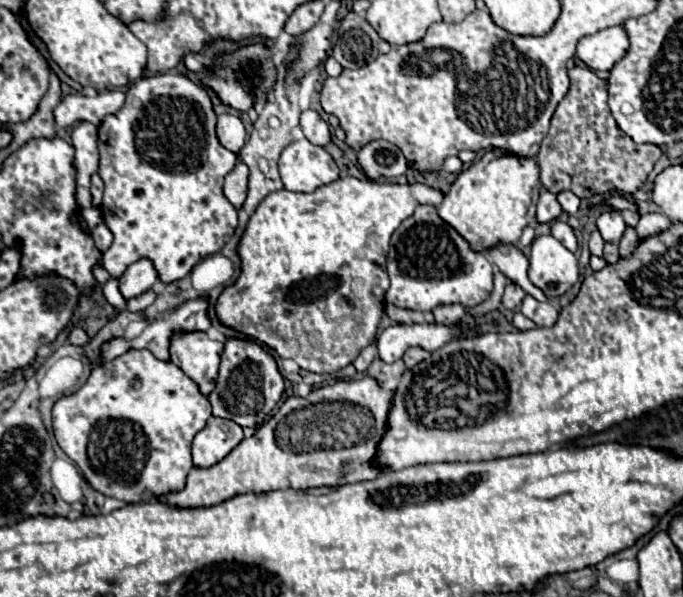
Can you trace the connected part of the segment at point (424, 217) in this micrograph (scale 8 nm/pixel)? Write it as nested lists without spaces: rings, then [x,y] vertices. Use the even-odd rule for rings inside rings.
[[[420,206],[420,210],[404,220],[392,234],[388,276],[390,288],[386,292],[386,302],[408,310],[432,310],[438,304],[452,302],[476,306],[492,292],[492,266],[486,256],[472,252],[468,242],[464,242],[464,238],[436,214],[434,206]]]

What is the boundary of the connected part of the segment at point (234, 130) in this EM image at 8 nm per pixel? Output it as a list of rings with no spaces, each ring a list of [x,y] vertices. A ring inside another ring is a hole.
[[[220,114],[218,124],[216,124],[216,132],[218,132],[220,144],[234,154],[238,154],[240,148],[244,146],[244,142],[246,142],[244,124],[234,114]]]

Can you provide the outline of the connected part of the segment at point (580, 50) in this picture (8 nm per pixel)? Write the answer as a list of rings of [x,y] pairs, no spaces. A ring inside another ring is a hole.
[[[622,26],[604,28],[578,42],[576,56],[592,70],[610,70],[628,50],[628,36]]]

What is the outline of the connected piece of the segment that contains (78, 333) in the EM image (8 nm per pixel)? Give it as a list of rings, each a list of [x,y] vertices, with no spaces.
[[[72,328],[70,334],[68,334],[68,342],[74,344],[74,346],[88,346],[90,344],[90,336],[82,330],[82,328]]]

